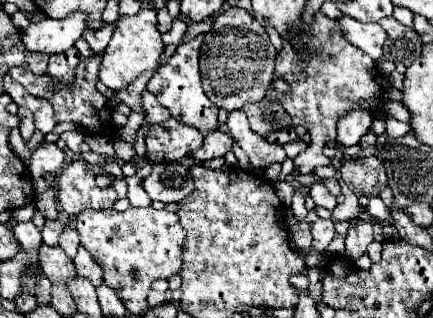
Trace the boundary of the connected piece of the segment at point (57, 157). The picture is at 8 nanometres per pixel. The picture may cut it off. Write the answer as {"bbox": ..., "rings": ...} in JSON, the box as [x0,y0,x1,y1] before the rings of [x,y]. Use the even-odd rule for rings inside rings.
{"bbox":[30,142,64,178],"rings":[[[42,142],[30,160],[30,174],[34,178],[42,178],[44,172],[58,172],[64,166],[64,150],[60,150],[54,142]]]}

